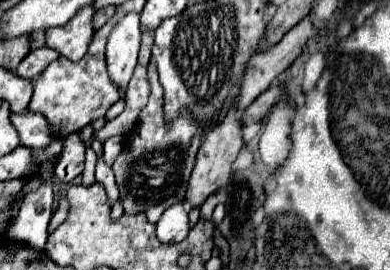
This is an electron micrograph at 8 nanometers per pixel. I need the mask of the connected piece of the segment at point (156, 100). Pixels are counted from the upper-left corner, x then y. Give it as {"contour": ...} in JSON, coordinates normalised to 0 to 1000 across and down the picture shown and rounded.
{"contour":[[[382,233],[382,307],[387,307],[387,352],[351,448],[351,500],[331,507],[315,537],[310,574],[290,604],[295,670],[315,737],[321,789],[367,781],[377,789],[377,811],[387,826],[403,826],[418,781],[449,752],[474,744],[474,693],[485,641],[495,626],[495,596],[510,552],[510,485],[505,456],[485,433],[479,411],[469,411],[449,456],[423,463],[418,441],[418,326],[403,293],[397,233]]]}

